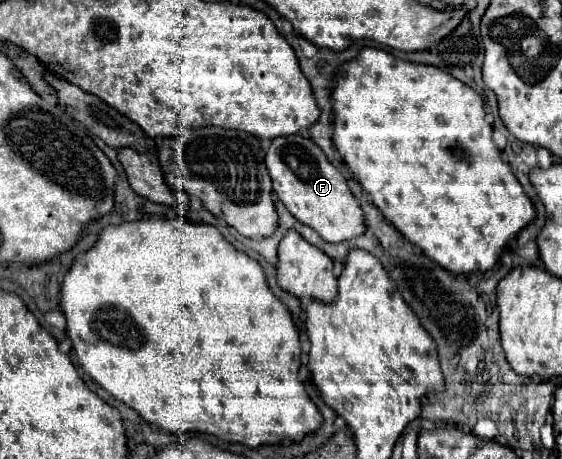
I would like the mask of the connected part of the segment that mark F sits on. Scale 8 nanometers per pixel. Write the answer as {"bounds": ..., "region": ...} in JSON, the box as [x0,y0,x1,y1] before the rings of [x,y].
{"bounds":[266,135,364,243],"region":[[[306,135],[276,137],[266,149],[266,167],[272,179],[272,189],[276,197],[286,205],[286,209],[304,225],[316,229],[322,239],[330,243],[340,243],[352,239],[364,231],[362,209],[354,195],[350,193],[346,179],[336,171],[336,167],[326,159],[322,149]]]}

